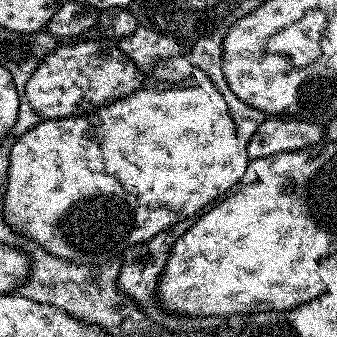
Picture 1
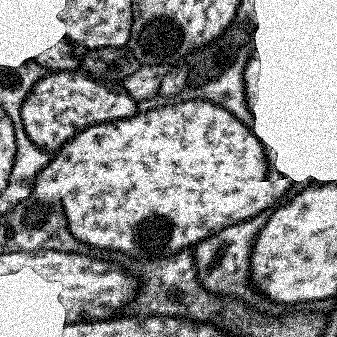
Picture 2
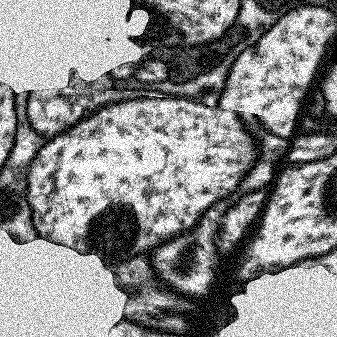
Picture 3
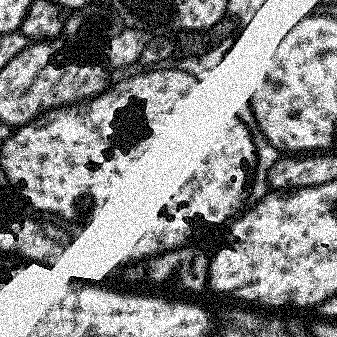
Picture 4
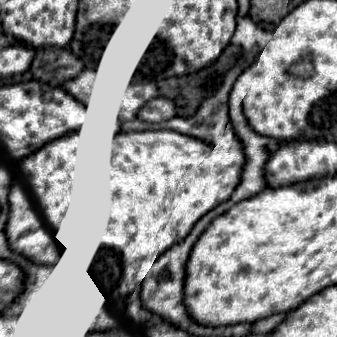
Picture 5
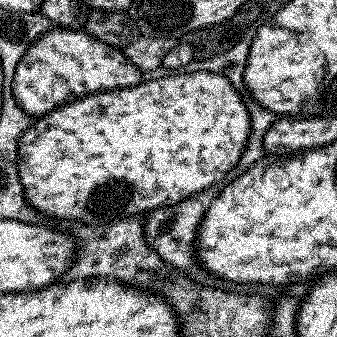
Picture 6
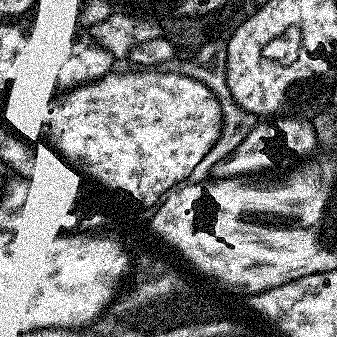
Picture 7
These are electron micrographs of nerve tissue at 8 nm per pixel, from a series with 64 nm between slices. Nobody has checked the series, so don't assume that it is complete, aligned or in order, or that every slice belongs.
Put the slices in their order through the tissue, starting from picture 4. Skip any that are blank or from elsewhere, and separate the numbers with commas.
4, 2, 6, 3, 5, 7, 1

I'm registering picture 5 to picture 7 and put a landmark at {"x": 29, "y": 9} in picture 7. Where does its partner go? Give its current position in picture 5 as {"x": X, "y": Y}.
{"x": 28, "y": 68}

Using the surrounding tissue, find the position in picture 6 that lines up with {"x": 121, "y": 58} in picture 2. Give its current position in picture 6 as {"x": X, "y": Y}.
{"x": 123, "y": 24}

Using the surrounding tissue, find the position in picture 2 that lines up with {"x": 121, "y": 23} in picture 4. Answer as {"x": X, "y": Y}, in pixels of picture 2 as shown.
{"x": 138, "y": 63}

